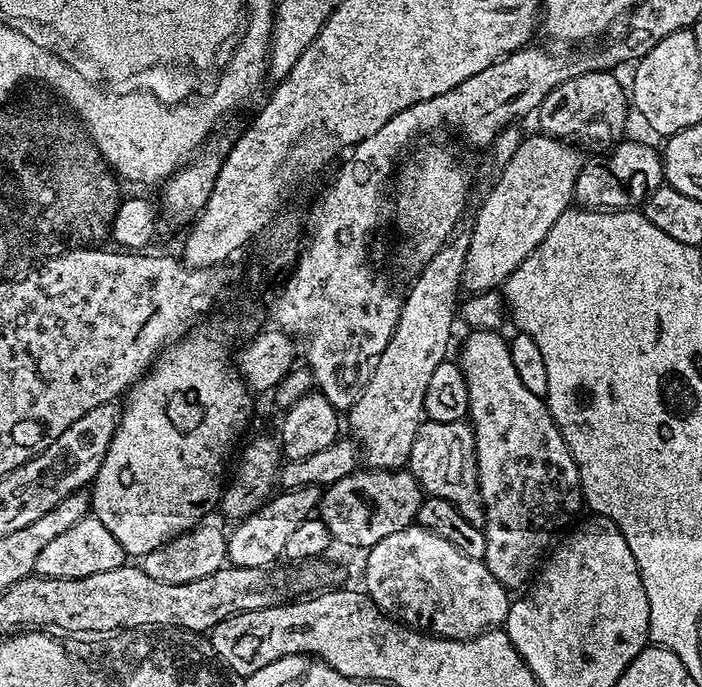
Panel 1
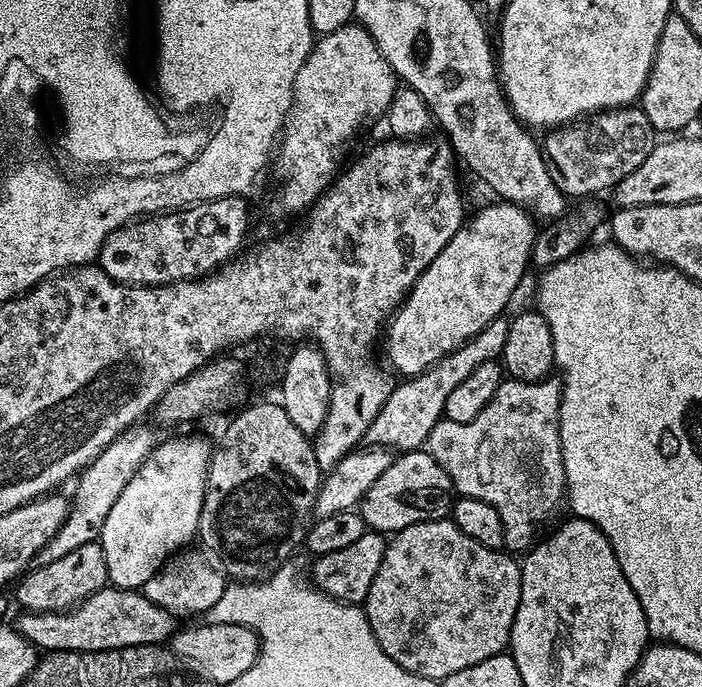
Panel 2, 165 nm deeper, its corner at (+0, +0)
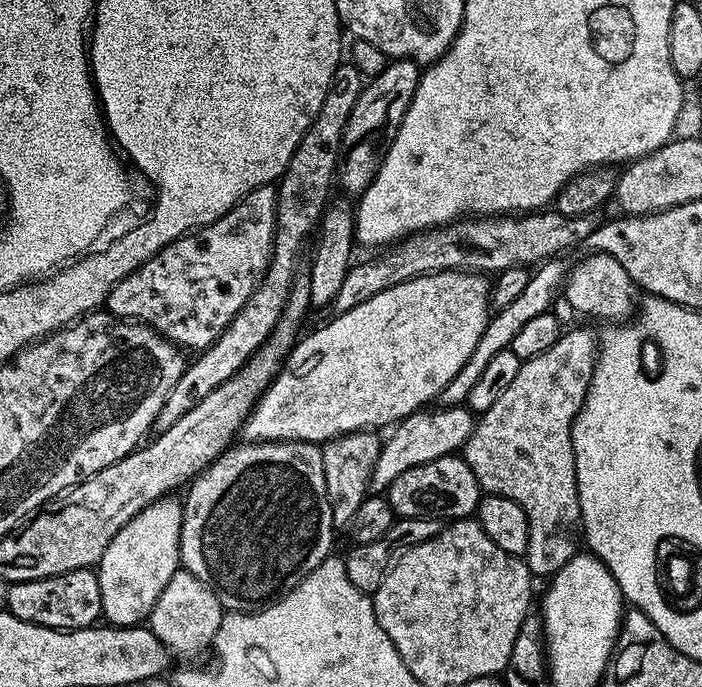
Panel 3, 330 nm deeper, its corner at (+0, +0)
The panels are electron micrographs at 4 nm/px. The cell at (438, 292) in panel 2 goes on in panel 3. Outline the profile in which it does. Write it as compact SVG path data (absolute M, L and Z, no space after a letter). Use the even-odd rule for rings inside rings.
M467 270L428 272L425 276L415 276L398 286L390 286L390 290L382 290L382 294L374 294L374 298L362 302L362 306L354 306L354 310L346 310L331 318L333 320L329 324L314 329L309 336L301 335L292 345L292 351L289 352L288 359L284 361L280 372L273 378L268 389L260 393L259 400L242 425L242 436L244 432L243 439L245 441L301 440L307 444L323 446L327 440L332 440L335 436L349 436L352 432L367 432L395 426L410 414L431 405L428 403L439 397L446 382L450 382L450 378L454 378L454 374L458 374L458 370L462 370L462 366L466 366L466 358L470 358L474 346L478 346L478 338L482 338L482 334L486 330L490 319L490 280L487 275Z

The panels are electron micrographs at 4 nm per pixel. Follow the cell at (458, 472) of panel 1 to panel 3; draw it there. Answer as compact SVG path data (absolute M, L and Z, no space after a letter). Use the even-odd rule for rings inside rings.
M576 327L561 331L558 342L554 342L550 350L521 363L514 382L506 386L505 392L498 397L498 402L494 402L490 410L479 413L470 438L462 449L462 458L470 466L470 470L474 470L474 478L478 478L485 493L505 496L522 506L530 530L528 550L522 559L528 565L528 571L536 578L551 578L582 548L578 482L572 449L572 423L586 398L586 390L594 374L598 336L588 328Z

